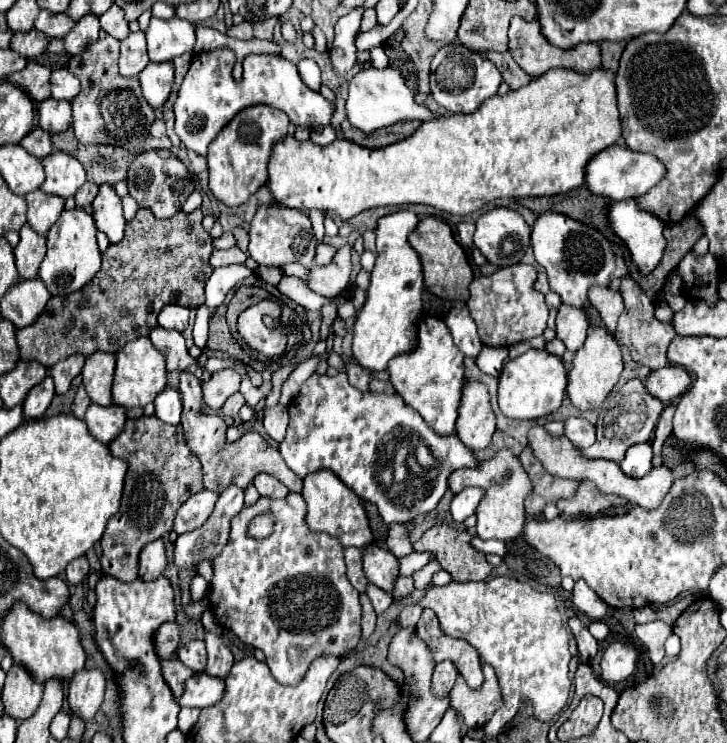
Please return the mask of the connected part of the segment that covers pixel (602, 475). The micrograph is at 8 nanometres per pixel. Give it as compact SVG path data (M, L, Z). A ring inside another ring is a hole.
M532 427L528 431L528 445L532 447L534 455L540 459L540 463L544 465L546 471L550 471L554 477L564 477L564 479L576 479L576 481L594 481L594 485L598 487L598 491L606 493L606 495L618 495L622 499L626 499L628 505L632 507L642 507L642 509L656 509L666 491L670 489L674 477L670 473L668 467L660 465L654 467L650 473L646 473L644 477L636 479L636 477L628 477L622 473L622 469L618 467L616 461L606 461L606 459L582 459L582 455L578 455L578 451L574 451L574 445L564 439L564 437L552 437L544 427Z

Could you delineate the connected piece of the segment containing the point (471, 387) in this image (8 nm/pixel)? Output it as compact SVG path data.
M466 381L456 421L458 439L470 451L480 451L490 445L494 431L496 431L496 417L488 401L486 385L478 381Z

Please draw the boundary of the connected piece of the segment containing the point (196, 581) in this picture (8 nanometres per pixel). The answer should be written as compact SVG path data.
M196 575L194 579L192 579L192 583L190 583L190 593L192 593L192 599L194 601L200 601L202 597L204 597L204 593L206 593L206 581L204 581L204 577L200 577L200 575Z

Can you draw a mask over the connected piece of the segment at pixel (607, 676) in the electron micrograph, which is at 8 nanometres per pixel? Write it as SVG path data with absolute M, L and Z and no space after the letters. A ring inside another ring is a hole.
M615 641L608 645L602 657L602 679L606 683L624 681L628 675L635 672L638 659L636 649L629 644Z

